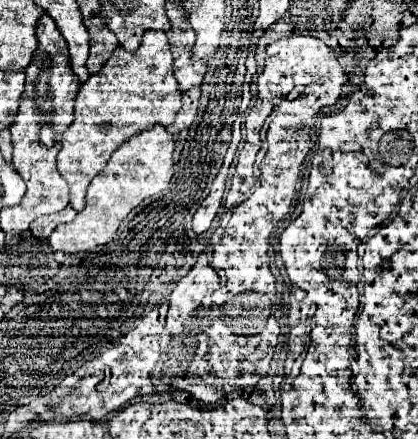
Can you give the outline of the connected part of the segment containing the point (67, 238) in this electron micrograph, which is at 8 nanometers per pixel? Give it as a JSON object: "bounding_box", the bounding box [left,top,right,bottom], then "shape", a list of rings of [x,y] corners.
{"bounding_box":[48,126,174,254],"shape":[[[154,126],[150,132],[138,134],[134,140],[128,140],[114,156],[110,158],[110,164],[90,182],[88,196],[86,196],[86,208],[68,224],[60,224],[48,238],[48,244],[54,250],[76,254],[76,252],[90,252],[96,246],[108,244],[114,234],[120,228],[120,222],[134,210],[142,200],[162,192],[174,170],[174,140],[172,134],[164,126]]]}

